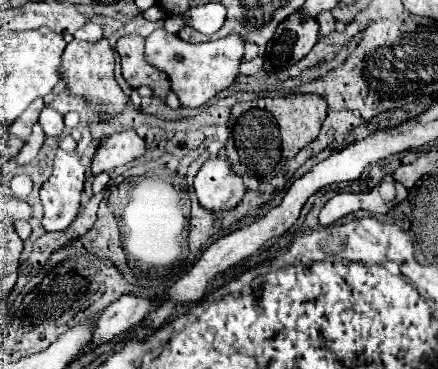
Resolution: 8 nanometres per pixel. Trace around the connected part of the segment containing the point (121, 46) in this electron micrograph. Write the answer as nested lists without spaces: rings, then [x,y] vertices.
[[[130,34],[118,40],[116,52],[122,60],[122,76],[132,88],[150,86],[154,90],[154,96],[166,98],[170,92],[170,82],[166,74],[152,68],[144,58],[144,38],[138,34]]]

